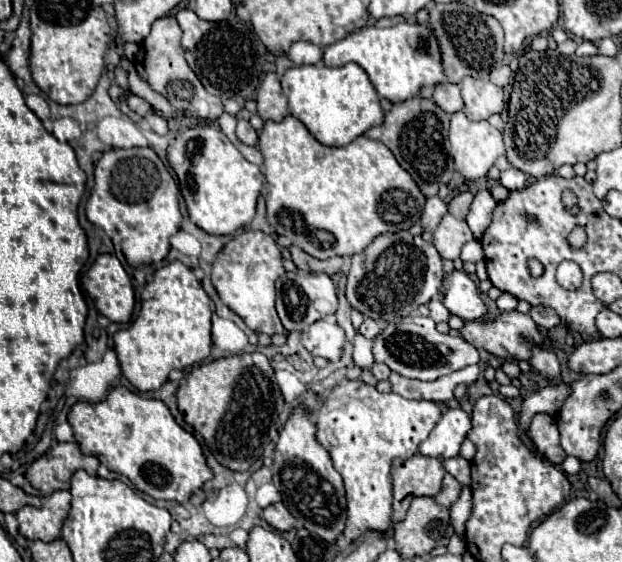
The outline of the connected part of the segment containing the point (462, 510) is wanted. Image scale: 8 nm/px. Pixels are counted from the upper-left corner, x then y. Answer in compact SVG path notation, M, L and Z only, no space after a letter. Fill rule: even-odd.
M464 485L458 501L450 507L450 519L452 519L452 527L458 535L464 535L464 525L470 517L472 511L472 491L468 485Z

